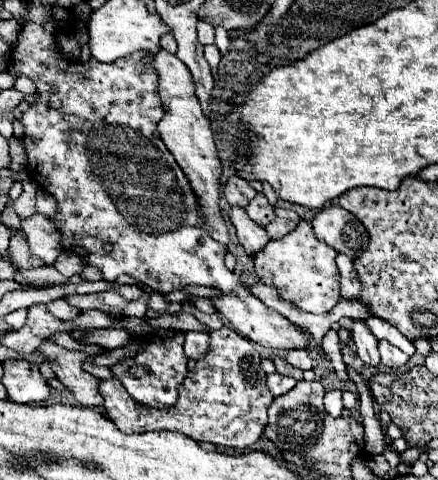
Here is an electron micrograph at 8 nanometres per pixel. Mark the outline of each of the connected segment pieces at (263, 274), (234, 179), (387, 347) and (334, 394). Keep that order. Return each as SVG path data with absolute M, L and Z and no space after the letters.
M300 221L298 227L282 239L270 239L264 253L254 257L256 273L260 279L274 287L278 295L308 313L328 313L340 299L338 267L334 263L336 251L318 241L308 221Z
M232 175L224 185L224 197L228 199L230 205L246 207L250 203L250 199L254 199L254 195L256 195L256 191L238 175Z
M380 341L378 343L378 349L380 349L382 365L386 365L386 367L400 369L408 361L408 355L404 351L398 351L398 347L394 347L394 345L386 343L386 341Z
M328 391L326 397L324 397L324 407L326 407L326 413L332 415L332 417L340 417L340 411L342 411L342 393L340 391Z

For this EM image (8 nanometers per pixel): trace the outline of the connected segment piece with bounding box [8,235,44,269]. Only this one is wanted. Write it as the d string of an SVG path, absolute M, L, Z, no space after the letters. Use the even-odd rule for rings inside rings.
M12 235L10 237L10 259L12 259L12 265L18 267L18 269L32 269L32 267L40 267L44 265L42 261L34 259L30 255L30 249L28 249L28 243L22 235Z

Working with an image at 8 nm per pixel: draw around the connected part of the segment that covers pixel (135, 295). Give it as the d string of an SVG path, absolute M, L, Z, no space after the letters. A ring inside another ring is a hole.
M122 285L120 289L118 289L118 293L120 295L124 295L126 297L126 301L136 301L136 299L140 299L142 297L142 289L138 287L138 285Z

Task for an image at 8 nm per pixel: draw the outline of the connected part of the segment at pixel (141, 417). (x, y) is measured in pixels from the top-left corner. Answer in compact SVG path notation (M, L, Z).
M220 327L218 331L210 333L210 353L206 355L206 359L198 361L196 367L188 373L188 377L184 379L182 387L180 387L180 397L178 403L174 407L168 409L138 409L136 401L130 399L130 395L126 395L126 389L122 387L120 379L100 379L98 391L104 397L104 407L108 411L108 417L116 423L116 427L124 433L146 433L146 431L180 431L188 437L192 437L194 441L208 441L214 445L224 445L224 447L252 447L258 437L262 435L266 423L268 423L268 415L266 409L270 407L274 395L268 391L266 387L266 373L260 367L260 353L256 349L256 345L238 335L234 329L230 327Z

